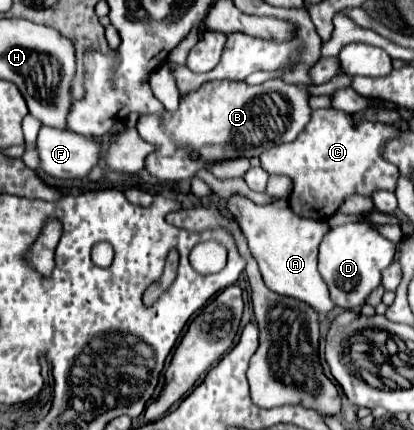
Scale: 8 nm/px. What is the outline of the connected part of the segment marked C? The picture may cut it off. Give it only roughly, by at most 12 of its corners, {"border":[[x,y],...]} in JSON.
{"border":[[316,109],[260,155],[294,181],[296,215],[328,219],[348,195],[394,191],[386,123]]}

